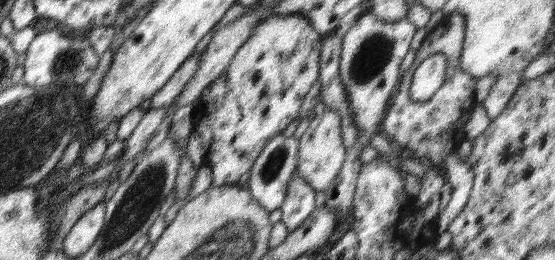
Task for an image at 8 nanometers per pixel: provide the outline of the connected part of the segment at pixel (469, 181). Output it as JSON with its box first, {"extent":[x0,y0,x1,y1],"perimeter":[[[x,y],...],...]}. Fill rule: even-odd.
{"extent":[436,150,474,232],"perimeter":[[[457,150],[449,153],[443,163],[446,166],[446,182],[450,186],[451,199],[444,211],[439,213],[436,220],[436,232],[446,232],[450,223],[467,205],[473,186],[474,172],[467,161],[459,158]]]}

